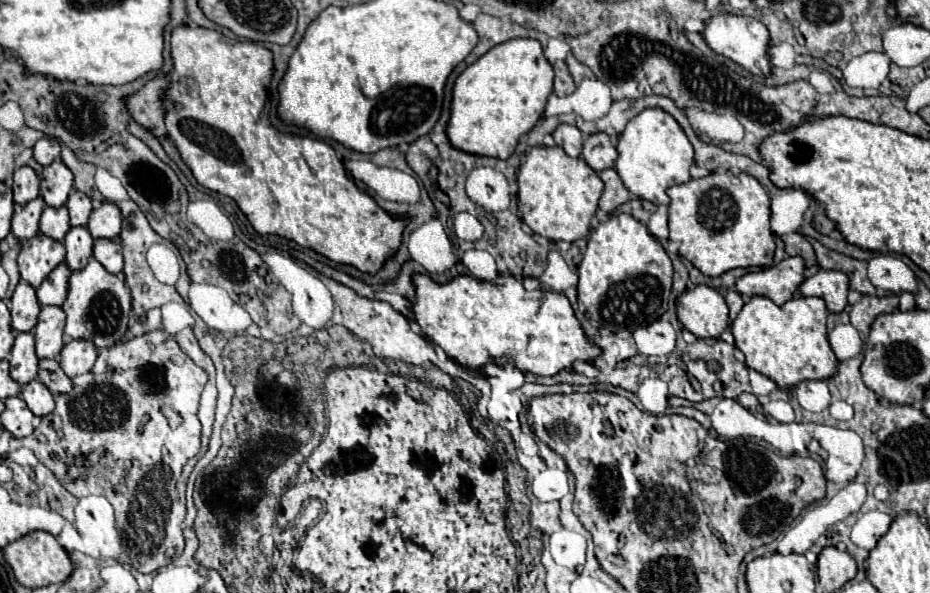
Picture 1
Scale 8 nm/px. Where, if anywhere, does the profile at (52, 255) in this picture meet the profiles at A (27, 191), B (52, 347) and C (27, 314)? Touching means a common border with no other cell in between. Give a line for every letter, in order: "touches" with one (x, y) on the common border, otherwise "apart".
A: apart
B: apart
C: touches (28, 283)

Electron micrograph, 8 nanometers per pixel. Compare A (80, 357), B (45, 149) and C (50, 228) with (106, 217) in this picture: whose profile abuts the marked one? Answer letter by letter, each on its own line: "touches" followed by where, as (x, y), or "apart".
A: apart
B: apart
C: apart

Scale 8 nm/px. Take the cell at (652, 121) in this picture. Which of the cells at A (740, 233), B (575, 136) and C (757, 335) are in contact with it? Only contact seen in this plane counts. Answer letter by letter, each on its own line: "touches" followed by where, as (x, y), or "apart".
A: touches (671, 186)
B: apart
C: apart

